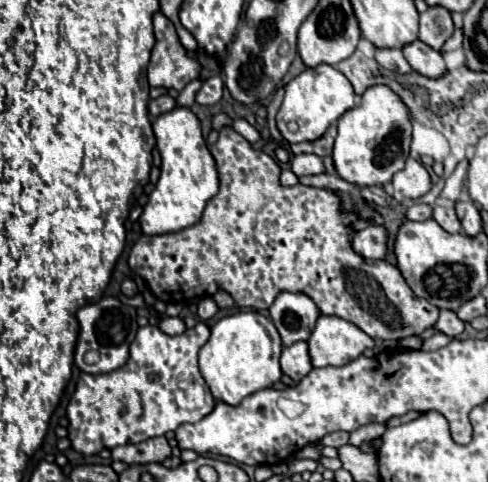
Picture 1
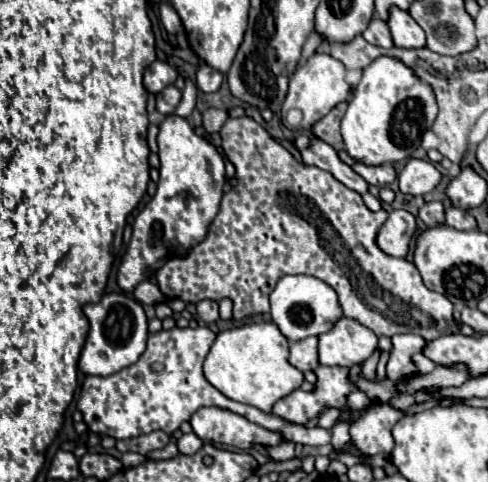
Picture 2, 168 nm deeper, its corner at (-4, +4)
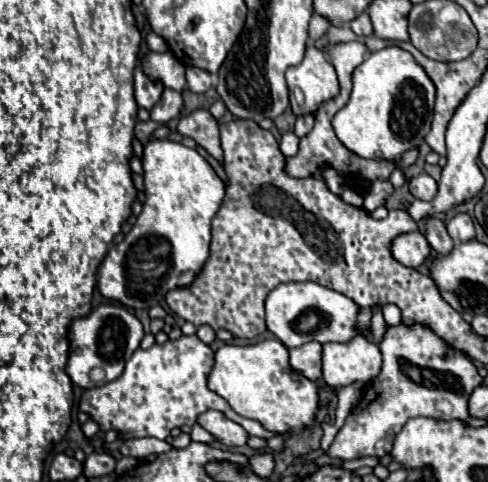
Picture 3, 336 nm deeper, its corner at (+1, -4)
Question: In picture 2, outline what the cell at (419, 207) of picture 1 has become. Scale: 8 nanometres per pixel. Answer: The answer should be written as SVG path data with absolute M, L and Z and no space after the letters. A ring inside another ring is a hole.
M425 202L419 208L419 218L427 224L427 226L437 226L445 222L445 214L443 214L443 204L441 202Z

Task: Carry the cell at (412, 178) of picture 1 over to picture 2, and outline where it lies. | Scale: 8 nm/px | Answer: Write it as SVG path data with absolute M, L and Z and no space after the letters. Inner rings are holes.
M411 158L399 174L399 190L411 196L423 196L431 192L441 180L439 170L429 160Z

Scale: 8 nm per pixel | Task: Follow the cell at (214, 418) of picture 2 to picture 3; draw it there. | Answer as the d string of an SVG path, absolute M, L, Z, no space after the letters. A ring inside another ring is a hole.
M208 410L198 416L198 424L226 446L244 446L248 440L248 432L218 410Z

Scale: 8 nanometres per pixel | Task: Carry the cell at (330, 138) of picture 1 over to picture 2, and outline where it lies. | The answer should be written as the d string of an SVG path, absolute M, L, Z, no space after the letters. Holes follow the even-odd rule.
M347 102L337 104L323 120L319 120L319 124L315 124L311 128L311 136L327 142L337 152L343 150L343 140L341 140L341 134L339 134L339 122L341 122L341 118L345 114L345 108L347 108Z

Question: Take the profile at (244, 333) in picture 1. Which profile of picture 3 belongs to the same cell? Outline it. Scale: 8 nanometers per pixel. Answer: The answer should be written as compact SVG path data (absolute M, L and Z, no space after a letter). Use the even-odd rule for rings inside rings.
M276 338L248 346L222 346L208 376L208 388L220 394L236 414L260 422L274 434L300 434L316 418L320 402L316 382L290 366L288 348Z

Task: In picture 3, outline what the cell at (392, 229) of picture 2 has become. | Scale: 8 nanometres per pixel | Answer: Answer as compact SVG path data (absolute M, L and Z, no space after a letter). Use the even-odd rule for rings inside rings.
M418 230L402 234L402 236L398 236L392 242L392 254L394 254L394 258L400 264L410 266L410 268L418 268L420 264L424 264L428 260L430 252L432 252L432 248L430 248L428 240Z

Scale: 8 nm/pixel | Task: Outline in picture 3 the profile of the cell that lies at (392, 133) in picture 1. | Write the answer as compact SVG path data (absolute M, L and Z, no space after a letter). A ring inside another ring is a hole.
M386 46L382 50L370 52L366 60L356 66L352 74L352 94L350 100L336 112L332 118L332 126L336 130L336 136L340 142L352 150L354 154L362 158L374 158L374 160L384 160L384 158L398 158L406 150L414 148L424 140L424 136L430 130L432 124L432 108L436 100L436 88L424 68L412 58L410 52L402 50L400 46Z

